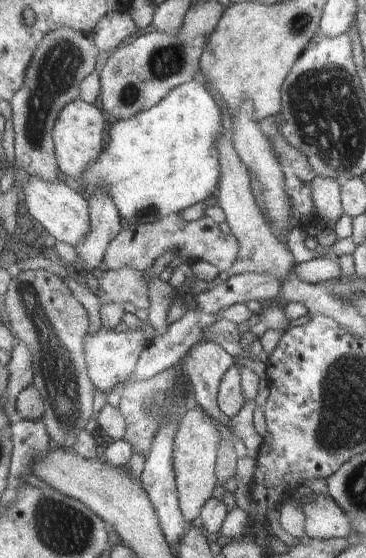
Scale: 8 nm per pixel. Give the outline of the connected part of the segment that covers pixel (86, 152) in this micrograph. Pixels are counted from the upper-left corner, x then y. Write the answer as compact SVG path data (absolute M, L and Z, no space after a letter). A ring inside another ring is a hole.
M81 98L69 103L61 111L53 131L53 138L62 176L73 177L76 181L80 180L81 175L88 170L88 164L95 163L103 154L110 124L111 121L101 106L89 104Z

